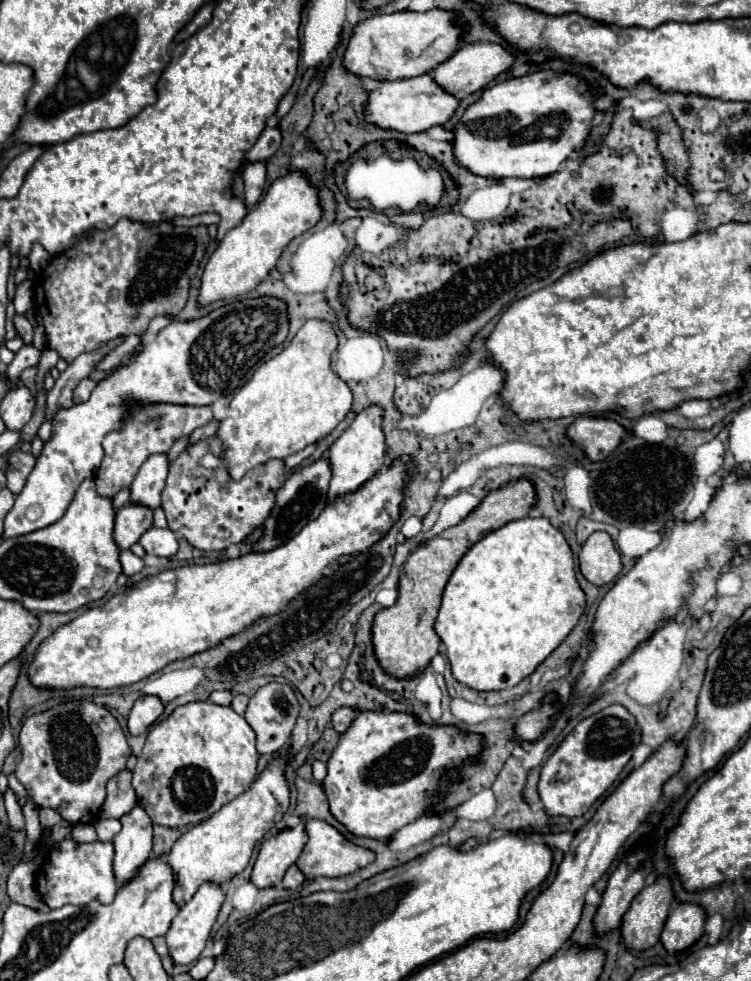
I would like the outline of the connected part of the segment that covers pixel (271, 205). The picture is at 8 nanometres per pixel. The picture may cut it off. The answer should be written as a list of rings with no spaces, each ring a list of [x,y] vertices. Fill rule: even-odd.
[[[291,170],[277,178],[269,186],[263,200],[255,206],[255,210],[243,218],[241,226],[231,228],[217,250],[211,254],[201,276],[199,302],[209,304],[251,292],[275,268],[287,244],[303,232],[311,230],[321,220],[321,216],[323,208],[319,204],[319,190],[311,184],[305,172]]]

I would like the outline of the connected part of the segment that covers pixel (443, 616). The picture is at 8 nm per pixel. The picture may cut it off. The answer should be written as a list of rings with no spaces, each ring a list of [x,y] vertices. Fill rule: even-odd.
[[[527,516],[493,530],[461,558],[445,586],[435,632],[447,646],[455,680],[473,690],[489,692],[511,688],[531,676],[535,668],[567,638],[583,612],[585,592],[577,582],[573,552],[565,536],[547,518]]]

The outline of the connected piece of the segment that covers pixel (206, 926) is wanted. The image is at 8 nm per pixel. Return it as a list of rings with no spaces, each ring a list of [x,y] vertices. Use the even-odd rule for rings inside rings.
[[[205,882],[199,886],[199,890],[195,892],[195,896],[191,898],[191,902],[183,904],[179,914],[173,918],[171,922],[171,928],[167,932],[167,946],[169,946],[169,952],[173,956],[173,962],[177,964],[191,964],[199,958],[199,954],[203,952],[207,940],[209,940],[209,934],[211,934],[211,928],[215,924],[215,918],[217,918],[217,912],[221,908],[225,900],[225,894],[223,894],[223,886],[217,884],[217,882]]]

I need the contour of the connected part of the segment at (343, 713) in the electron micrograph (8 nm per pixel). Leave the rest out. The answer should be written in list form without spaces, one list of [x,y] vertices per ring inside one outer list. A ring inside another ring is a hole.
[[[339,708],[339,710],[333,714],[333,718],[331,718],[331,726],[333,726],[337,732],[343,734],[343,732],[351,726],[355,714],[357,714],[357,712],[355,712],[353,708]]]

